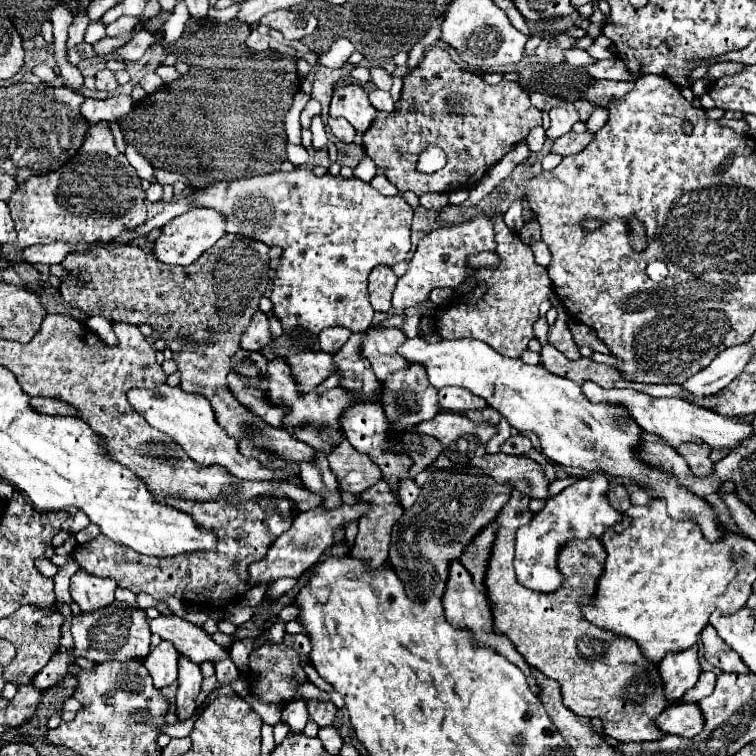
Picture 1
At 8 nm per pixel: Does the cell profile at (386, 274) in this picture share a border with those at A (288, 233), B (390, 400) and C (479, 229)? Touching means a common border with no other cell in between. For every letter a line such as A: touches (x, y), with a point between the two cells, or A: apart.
A: touches (367, 283)
B: apart
C: touches (393, 292)

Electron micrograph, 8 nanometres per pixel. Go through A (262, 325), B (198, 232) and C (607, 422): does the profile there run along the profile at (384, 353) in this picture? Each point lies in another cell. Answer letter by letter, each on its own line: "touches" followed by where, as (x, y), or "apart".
A: apart
B: apart
C: touches (402, 354)

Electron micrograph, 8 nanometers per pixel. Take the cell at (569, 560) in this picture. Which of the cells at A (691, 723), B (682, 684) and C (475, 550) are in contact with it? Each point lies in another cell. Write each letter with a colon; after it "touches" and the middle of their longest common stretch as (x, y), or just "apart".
A: touches (658, 717)
B: touches (663, 684)
C: touches (490, 558)

